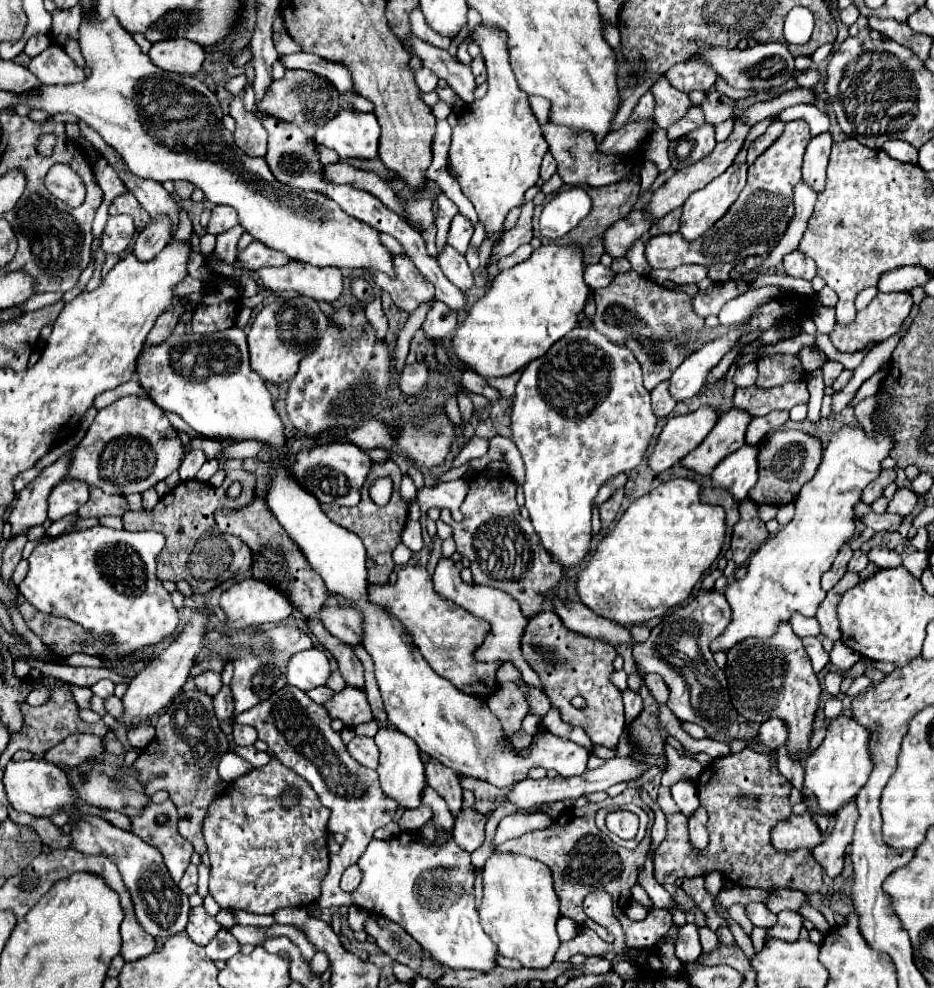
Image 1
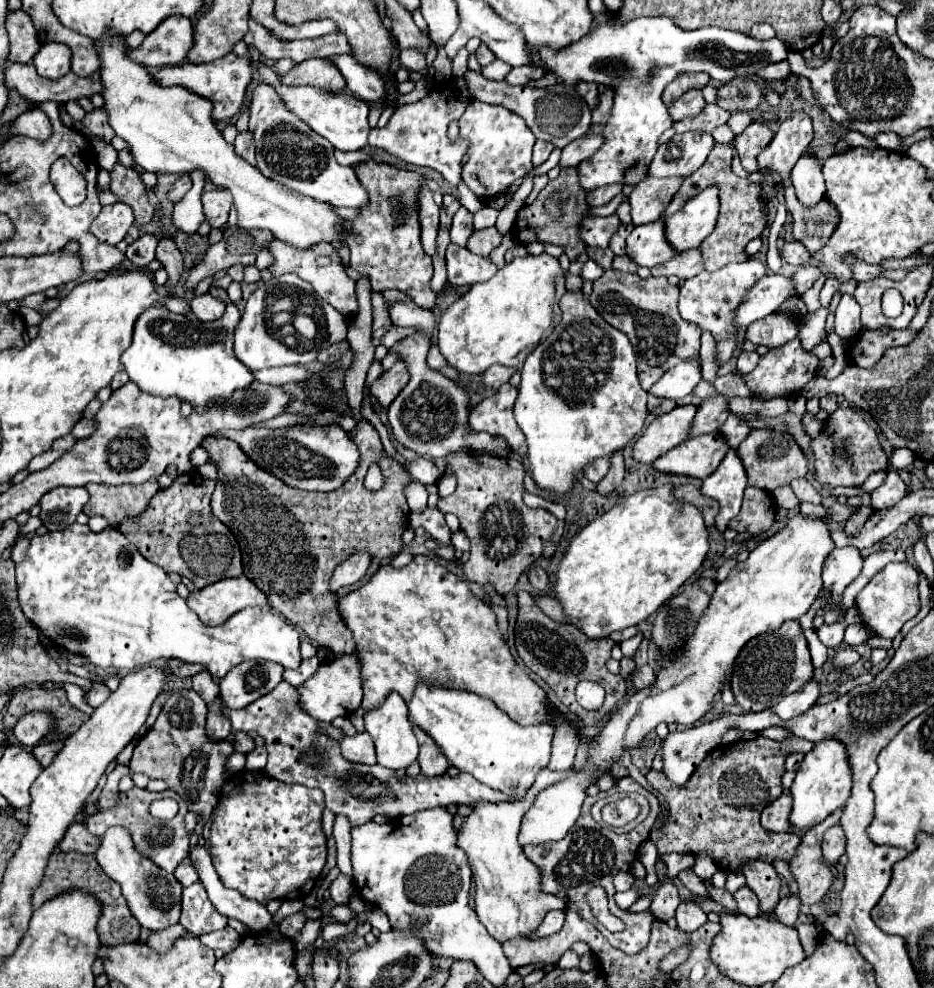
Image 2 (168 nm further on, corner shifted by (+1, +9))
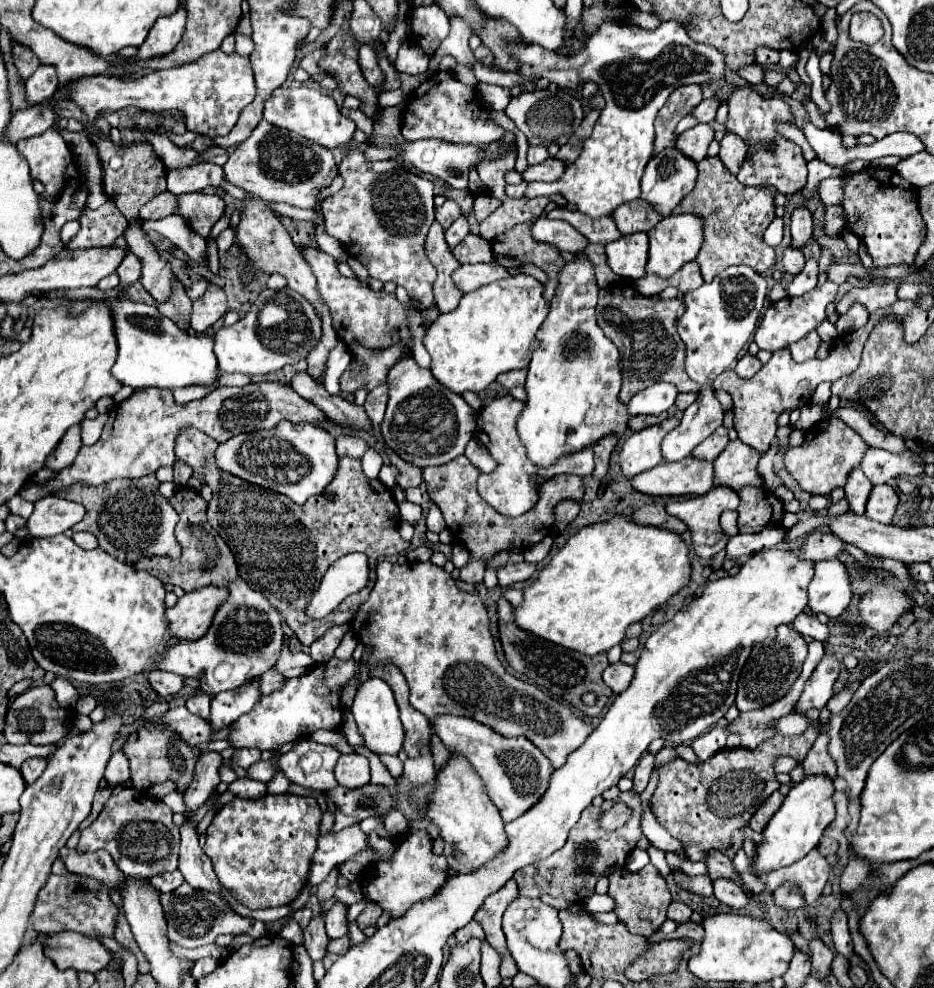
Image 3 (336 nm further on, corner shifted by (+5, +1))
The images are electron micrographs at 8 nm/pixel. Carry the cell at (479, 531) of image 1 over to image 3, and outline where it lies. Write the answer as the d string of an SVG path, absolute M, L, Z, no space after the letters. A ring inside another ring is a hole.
M460 456L460 458L448 462L444 466L424 470L424 480L426 480L426 486L428 486L430 498L442 510L448 530L452 534L456 534L458 540L470 552L470 562L460 570L460 578L464 582L470 582L470 584L482 584L482 570L484 570L484 562L488 558L496 556L498 552L512 550L512 548L528 550L536 542L540 542L549 535L555 523L552 510L560 500L572 498L572 500L578 500L579 503L582 500L582 478L568 476L568 474L554 476L550 482L544 482L538 488L538 500L536 500L534 508L530 508L528 512L524 512L518 518L508 518L508 516L498 514L492 506L488 506L480 498L480 494L476 490L476 482L478 482L480 474L482 472L466 456Z

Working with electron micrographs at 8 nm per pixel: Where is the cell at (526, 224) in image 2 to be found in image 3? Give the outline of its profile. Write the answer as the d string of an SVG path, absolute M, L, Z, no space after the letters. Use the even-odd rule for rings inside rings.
M536 218L496 236L492 240L492 252L494 252L494 260L500 262L502 266L522 266L524 262L532 262L542 270L546 270L550 280L544 286L544 298L552 300L554 290L558 286L558 274L562 272L566 262L556 246L532 238L534 222Z

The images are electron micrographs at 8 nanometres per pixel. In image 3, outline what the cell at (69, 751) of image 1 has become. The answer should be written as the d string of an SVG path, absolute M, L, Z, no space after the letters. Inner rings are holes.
M30 758L20 766L20 772L28 784L32 784L46 768L46 758Z

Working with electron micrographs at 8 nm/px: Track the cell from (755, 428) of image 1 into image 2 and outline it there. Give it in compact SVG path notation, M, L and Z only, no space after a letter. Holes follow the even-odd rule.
M734 414L728 416L728 420L724 422L724 426L720 426L718 434L724 438L724 442L730 446L730 448L736 448L746 436L748 436L750 428L746 426L744 418L738 418Z

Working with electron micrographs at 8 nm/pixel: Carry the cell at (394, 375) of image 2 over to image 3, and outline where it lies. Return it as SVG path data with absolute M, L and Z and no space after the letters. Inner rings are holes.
M386 384L376 386L374 390L370 390L364 408L366 408L366 414L368 414L368 418L372 420L374 426L378 426L382 422L384 410L386 410L386 402L388 402L388 386Z

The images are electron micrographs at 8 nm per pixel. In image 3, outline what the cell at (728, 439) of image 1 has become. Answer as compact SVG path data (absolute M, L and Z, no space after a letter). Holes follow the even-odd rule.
M688 456L632 478L632 486L652 496L702 496L714 486L714 464Z

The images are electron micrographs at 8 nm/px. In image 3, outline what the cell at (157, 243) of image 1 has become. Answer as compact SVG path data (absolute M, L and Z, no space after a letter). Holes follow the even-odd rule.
M126 252L122 264L118 266L118 276L124 284L132 284L140 278L140 270L142 270L142 262L140 258L136 258L136 254L130 254Z

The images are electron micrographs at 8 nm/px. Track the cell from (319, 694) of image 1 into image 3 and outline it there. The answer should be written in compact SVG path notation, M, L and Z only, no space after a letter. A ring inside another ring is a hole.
M274 670L266 672L266 674L260 678L260 690L262 690L262 694L272 694L274 690L278 690L278 686L284 684L284 680L288 680L288 678L284 678L282 674L276 674Z

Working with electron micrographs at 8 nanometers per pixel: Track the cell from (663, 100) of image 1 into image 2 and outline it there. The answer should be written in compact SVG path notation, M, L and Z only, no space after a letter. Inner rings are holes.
M690 90L690 92L686 92L680 100L676 100L676 102L668 108L668 112L670 112L672 120L678 122L678 120L684 120L684 118L694 118L694 116L698 116L698 114L704 110L704 106L706 106L706 100L704 100L704 96L702 96L702 90Z

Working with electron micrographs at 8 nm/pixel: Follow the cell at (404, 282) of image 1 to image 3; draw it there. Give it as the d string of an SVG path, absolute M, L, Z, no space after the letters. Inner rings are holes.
M352 150L338 168L344 178L344 188L322 202L326 234L336 238L368 270L370 278L396 282L406 288L420 310L430 308L434 302L432 284L436 270L426 258L424 242L428 226L434 222L434 184L412 174L398 160L366 162L360 150Z

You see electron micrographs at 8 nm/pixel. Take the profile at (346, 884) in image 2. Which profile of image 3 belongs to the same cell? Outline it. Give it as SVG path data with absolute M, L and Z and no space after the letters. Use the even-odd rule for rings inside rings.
M336 902L324 916L326 920L326 932L328 932L328 938L344 938L348 936L348 920L346 920L346 904L342 902Z

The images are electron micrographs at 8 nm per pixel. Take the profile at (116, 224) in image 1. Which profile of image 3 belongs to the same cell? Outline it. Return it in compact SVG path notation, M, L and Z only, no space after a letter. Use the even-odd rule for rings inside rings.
M108 200L98 210L84 210L84 218L80 218L80 232L70 240L66 248L110 248L116 238L124 234L128 228L128 220L112 200Z

